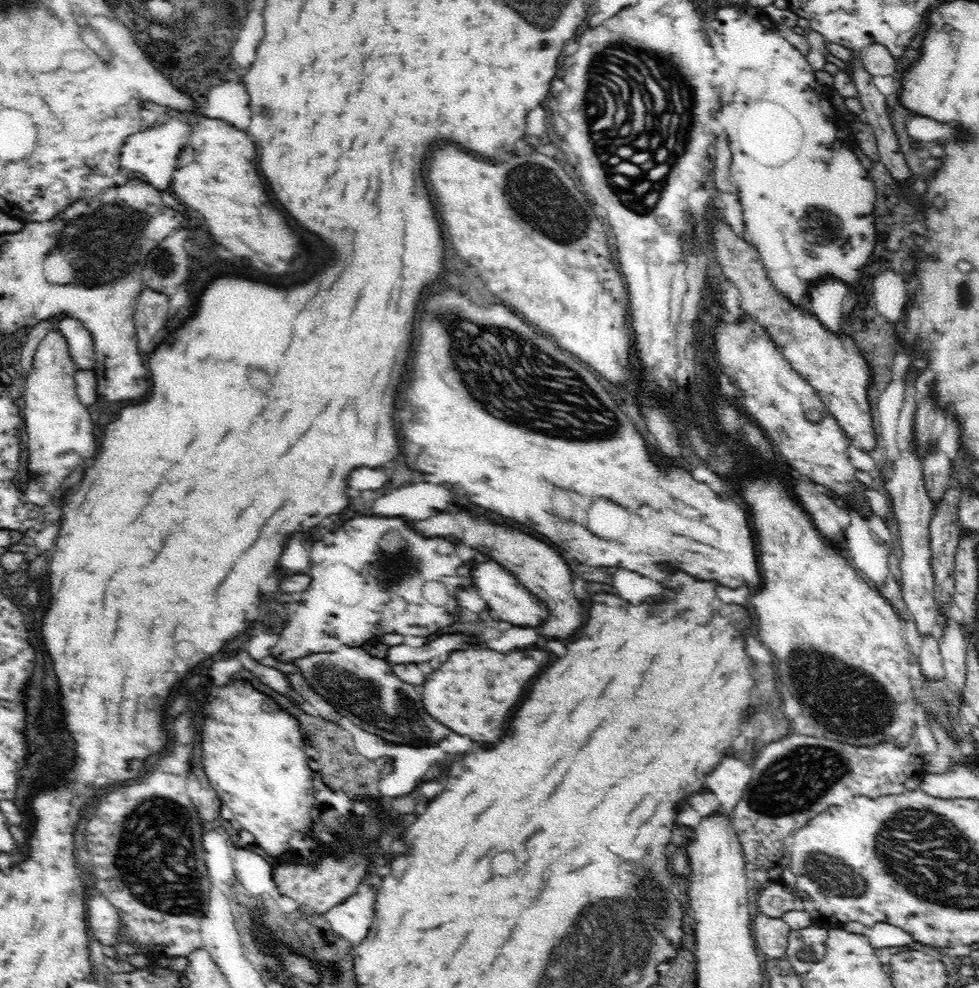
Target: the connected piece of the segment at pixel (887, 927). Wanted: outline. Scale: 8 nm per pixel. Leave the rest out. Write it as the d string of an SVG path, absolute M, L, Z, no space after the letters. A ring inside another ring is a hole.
M848 921L843 923L842 927L848 932L867 936L873 948L910 946L912 942L915 942L910 933L904 932L902 928L896 928L896 926L886 922L878 921L872 926L866 926L859 922Z

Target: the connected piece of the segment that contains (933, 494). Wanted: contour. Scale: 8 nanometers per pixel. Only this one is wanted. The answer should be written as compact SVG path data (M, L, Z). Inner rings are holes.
M944 452L926 454L923 461L924 484L934 506L936 506L944 493L950 488L950 460Z

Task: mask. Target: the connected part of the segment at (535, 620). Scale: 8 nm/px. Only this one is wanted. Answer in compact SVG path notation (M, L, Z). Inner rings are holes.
M496 561L470 562L469 571L470 583L480 598L484 598L489 612L497 620L505 620L514 626L538 628L541 621L549 616L548 607Z

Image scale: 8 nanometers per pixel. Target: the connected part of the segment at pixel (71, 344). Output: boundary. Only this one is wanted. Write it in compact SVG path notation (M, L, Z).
M66 315L58 319L58 328L66 339L70 356L77 368L93 370L95 352L93 338L88 329L79 320Z

